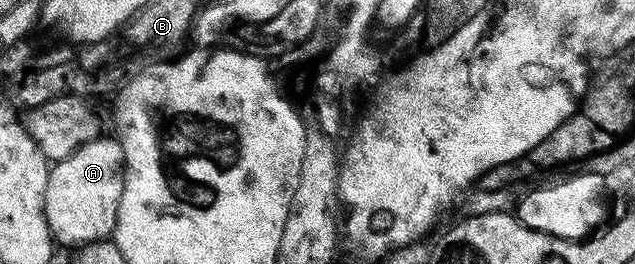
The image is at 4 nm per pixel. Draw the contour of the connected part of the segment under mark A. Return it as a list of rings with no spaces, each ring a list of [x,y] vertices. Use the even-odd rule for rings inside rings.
[[[107,137],[95,138],[89,144],[77,148],[77,152],[73,152],[73,156],[54,163],[50,167],[51,175],[47,185],[47,223],[51,228],[51,237],[60,247],[82,248],[89,242],[101,242],[114,235],[121,196],[125,192],[127,157],[123,151],[122,141],[118,137]]]

